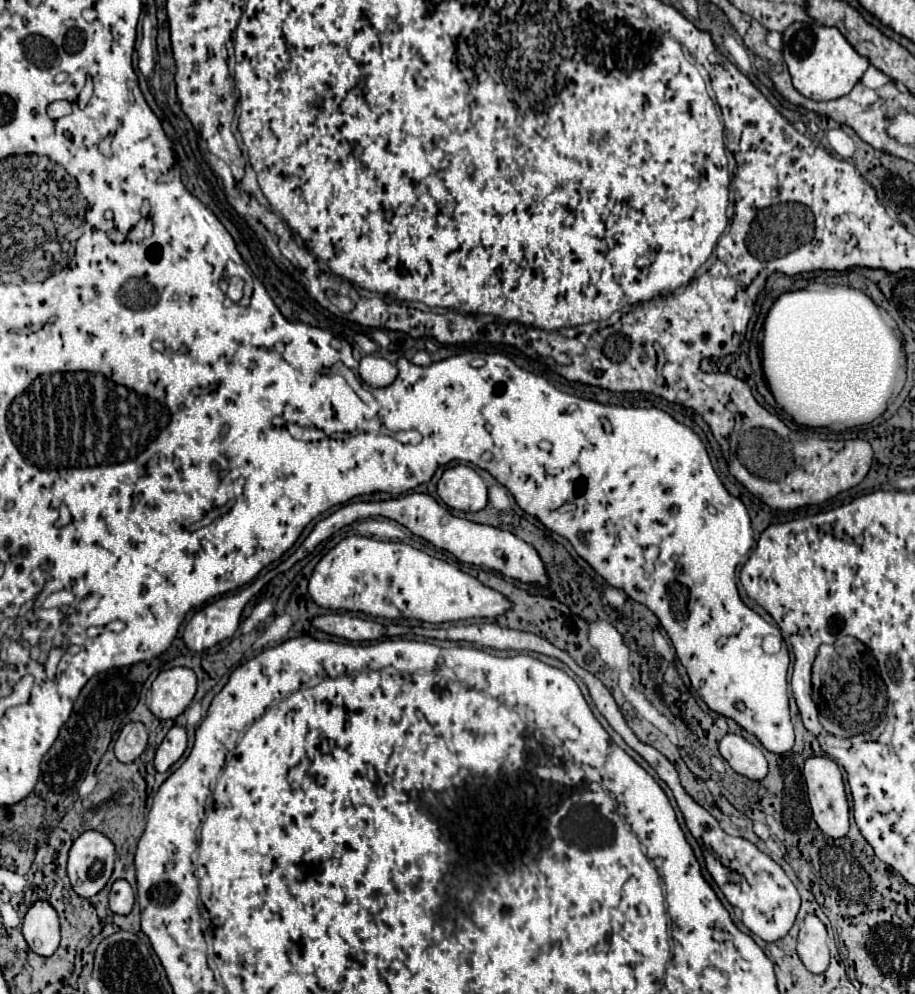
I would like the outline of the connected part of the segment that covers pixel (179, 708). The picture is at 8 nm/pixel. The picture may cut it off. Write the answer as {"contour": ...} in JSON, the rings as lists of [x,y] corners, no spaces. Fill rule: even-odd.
{"contour":[[[171,668],[161,672],[149,698],[149,710],[161,720],[173,720],[191,704],[197,692],[197,678],[189,668]]]}

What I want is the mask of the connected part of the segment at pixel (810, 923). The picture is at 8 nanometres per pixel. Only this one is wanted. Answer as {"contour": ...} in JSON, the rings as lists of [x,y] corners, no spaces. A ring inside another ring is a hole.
{"contour":[[[809,914],[799,930],[797,954],[805,968],[813,974],[823,974],[829,966],[829,948],[827,948],[827,930],[825,924]]]}

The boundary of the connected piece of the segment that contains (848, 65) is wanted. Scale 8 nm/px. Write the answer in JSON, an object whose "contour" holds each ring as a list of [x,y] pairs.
{"contour":[[[793,22],[783,32],[781,54],[797,92],[817,102],[847,96],[869,68],[869,60],[859,56],[837,28],[817,26],[817,24]]]}

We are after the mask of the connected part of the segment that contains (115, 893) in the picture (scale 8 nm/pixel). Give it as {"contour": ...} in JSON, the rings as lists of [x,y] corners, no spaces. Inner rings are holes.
{"contour":[[[117,880],[111,886],[111,892],[109,892],[109,908],[115,914],[125,916],[125,914],[131,912],[133,902],[135,902],[135,894],[133,894],[133,888],[129,886],[129,882],[127,880]]]}

